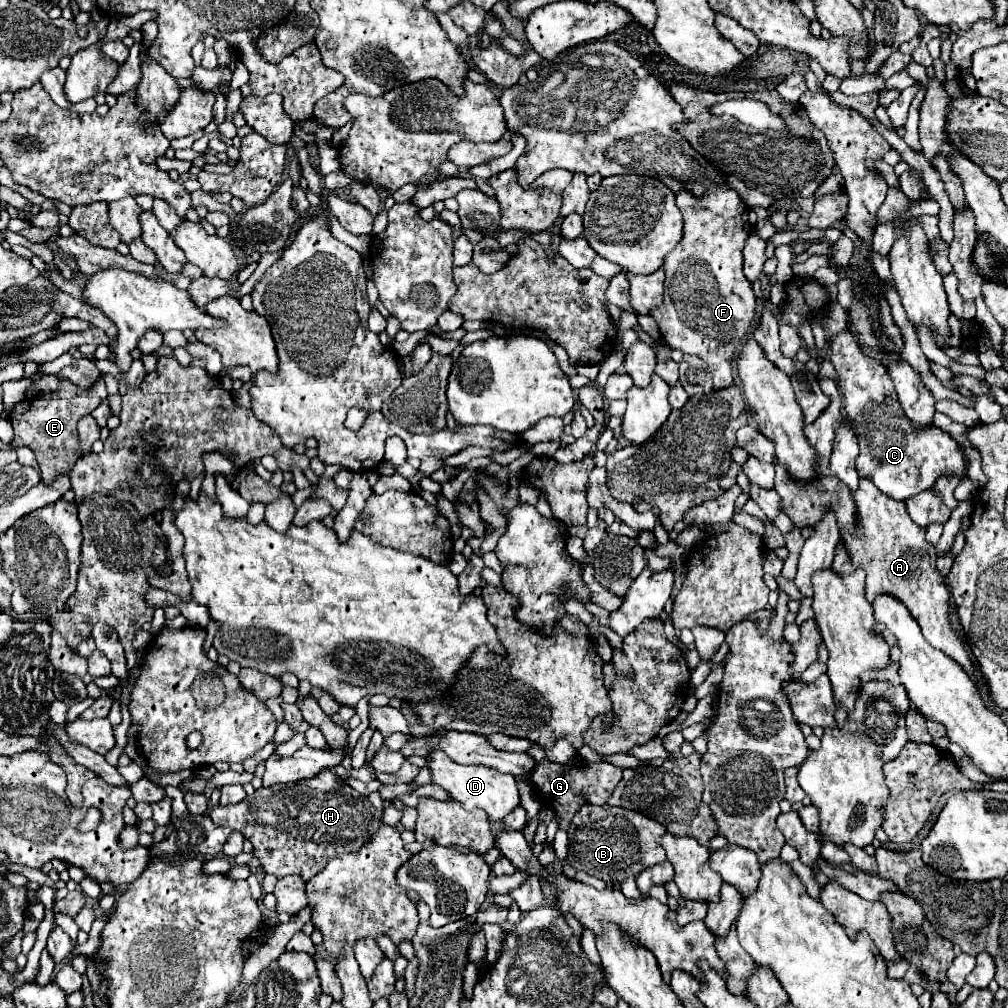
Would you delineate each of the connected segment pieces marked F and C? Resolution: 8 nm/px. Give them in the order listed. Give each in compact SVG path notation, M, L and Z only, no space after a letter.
M720 183L708 185L702 195L680 189L680 193L676 193L676 205L684 219L684 233L676 249L664 257L662 267L666 281L662 305L652 309L650 315L658 323L664 341L668 341L672 349L680 349L682 353L704 359L712 373L714 389L724 389L732 385L732 359L736 355L736 347L738 343L744 343L748 337L748 327L754 325L756 319L756 295L752 291L752 283L742 273L744 241L748 233L752 233L752 225L748 223L748 207L736 191Z
M850 331L838 333L830 345L832 349L826 353L826 359L834 361L832 365L838 373L844 409L860 441L860 455L856 459L860 477L872 477L882 493L904 501L930 489L942 475L962 477L966 473L964 455L946 431L934 425L932 429L924 429L924 433L912 433L912 429L908 429L908 421L904 421L904 413L900 413L896 389L886 365L862 355Z

